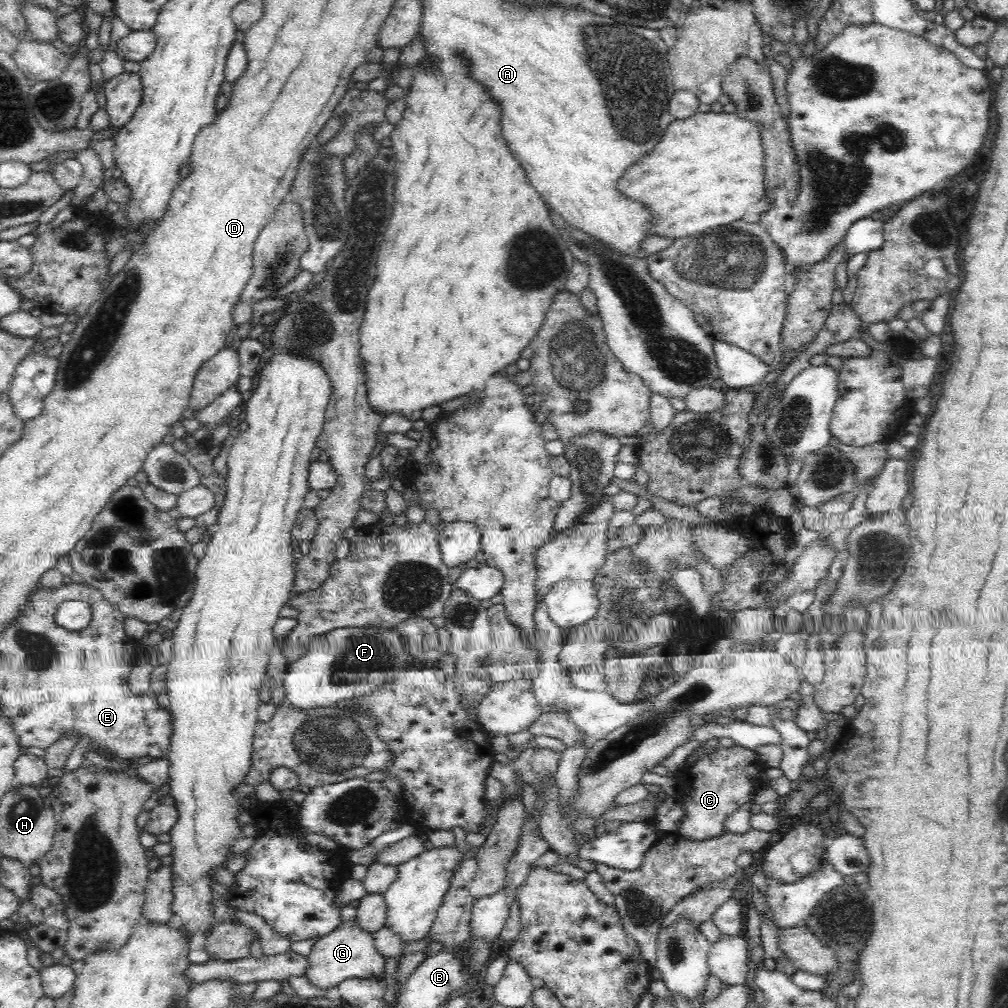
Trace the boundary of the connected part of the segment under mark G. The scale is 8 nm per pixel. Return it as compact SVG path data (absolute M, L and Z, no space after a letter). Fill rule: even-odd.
M357 917L347 921L344 920L336 930L319 938L313 944L311 953L307 956L307 959L309 963L307 964L305 977L307 977L307 980L315 986L315 988L320 988L321 990L338 987L339 984L346 979L376 979L378 976L384 974L384 963L386 960L376 948L375 932L361 928L357 923Z

